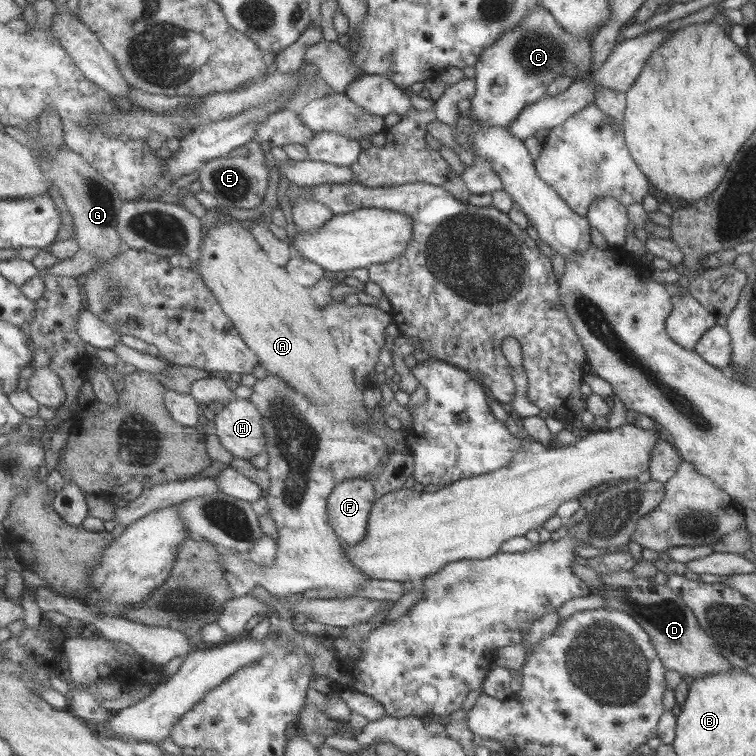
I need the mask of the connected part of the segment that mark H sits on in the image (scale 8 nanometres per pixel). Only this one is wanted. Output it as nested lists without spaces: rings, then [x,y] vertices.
[[[233,398],[214,418],[216,435],[235,457],[252,459],[267,450],[263,416],[251,399]]]

